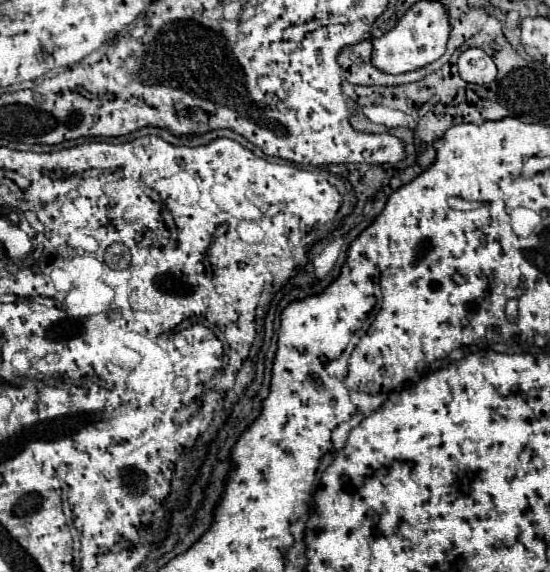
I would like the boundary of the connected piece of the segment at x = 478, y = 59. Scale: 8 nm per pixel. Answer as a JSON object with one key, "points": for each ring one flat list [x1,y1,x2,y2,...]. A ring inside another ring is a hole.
{"points":[[467,48,457,60,459,76,471,84,489,84,497,76,495,62,481,48]]}

